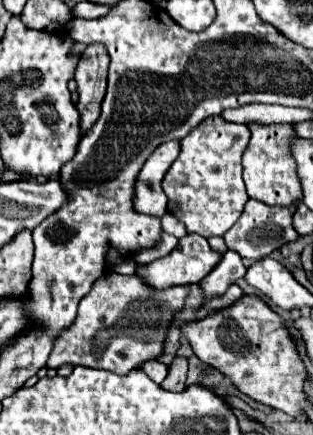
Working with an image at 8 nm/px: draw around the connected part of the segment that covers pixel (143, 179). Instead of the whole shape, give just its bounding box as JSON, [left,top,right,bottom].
[133,141,179,217]

